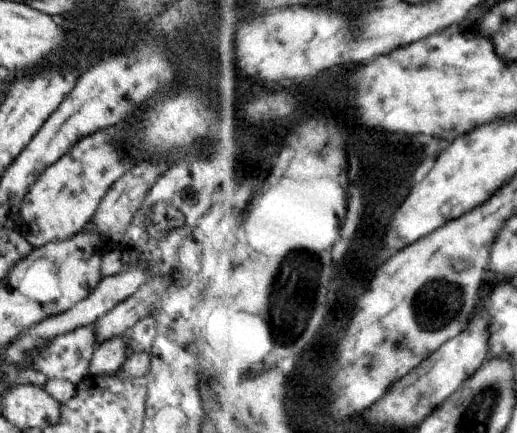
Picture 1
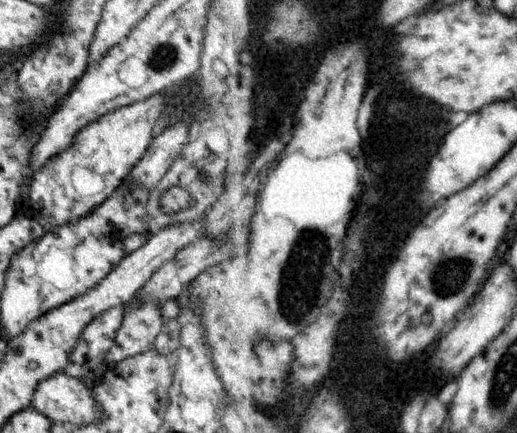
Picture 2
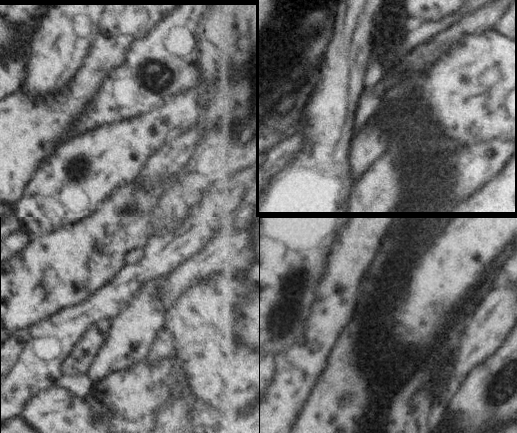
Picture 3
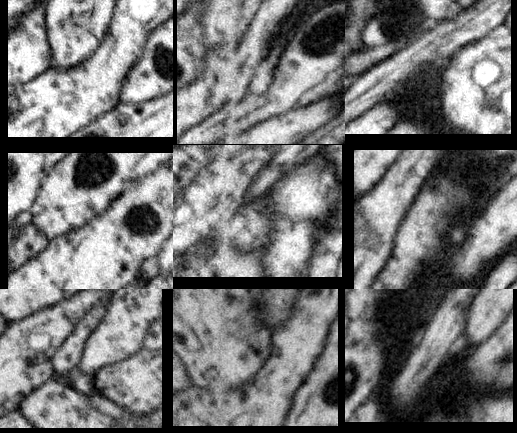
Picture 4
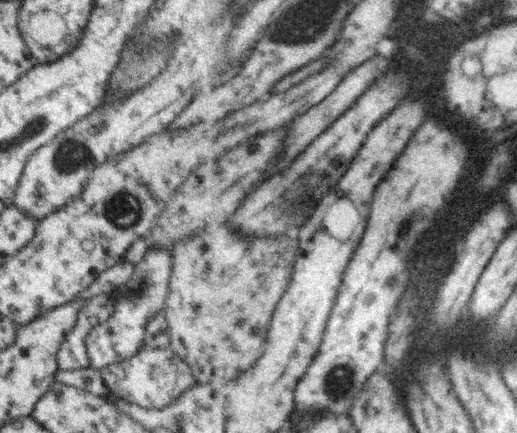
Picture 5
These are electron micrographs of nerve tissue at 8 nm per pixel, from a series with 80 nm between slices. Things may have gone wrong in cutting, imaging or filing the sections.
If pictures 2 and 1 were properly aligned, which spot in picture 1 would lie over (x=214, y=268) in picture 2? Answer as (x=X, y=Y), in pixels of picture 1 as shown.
(x=199, y=287)

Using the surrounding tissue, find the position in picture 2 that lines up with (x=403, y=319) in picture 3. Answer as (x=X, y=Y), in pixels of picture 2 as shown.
(x=418, y=290)

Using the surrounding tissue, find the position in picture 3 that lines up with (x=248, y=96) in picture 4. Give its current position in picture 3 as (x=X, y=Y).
(x=241, y=101)

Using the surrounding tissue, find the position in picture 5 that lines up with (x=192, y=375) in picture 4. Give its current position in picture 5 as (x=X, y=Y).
(x=190, y=374)

